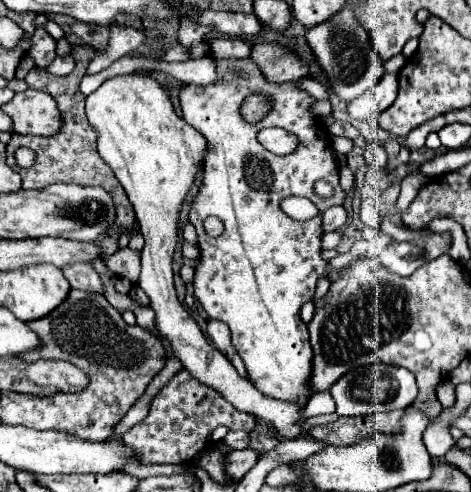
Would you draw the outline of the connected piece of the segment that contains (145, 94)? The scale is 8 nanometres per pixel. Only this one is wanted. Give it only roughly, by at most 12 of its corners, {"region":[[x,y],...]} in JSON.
{"region":[[150,74],[108,78],[86,116],[146,240],[138,286],[196,380],[304,434],[206,342],[176,298],[176,214],[206,140]]}

